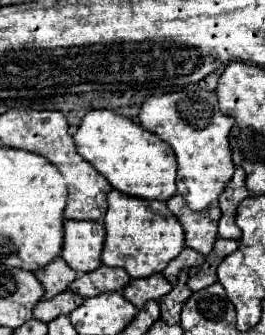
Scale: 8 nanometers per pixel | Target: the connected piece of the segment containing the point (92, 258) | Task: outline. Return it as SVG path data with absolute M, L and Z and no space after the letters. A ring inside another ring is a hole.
M65 221L61 257L77 273L95 271L101 265L105 227L101 221Z

